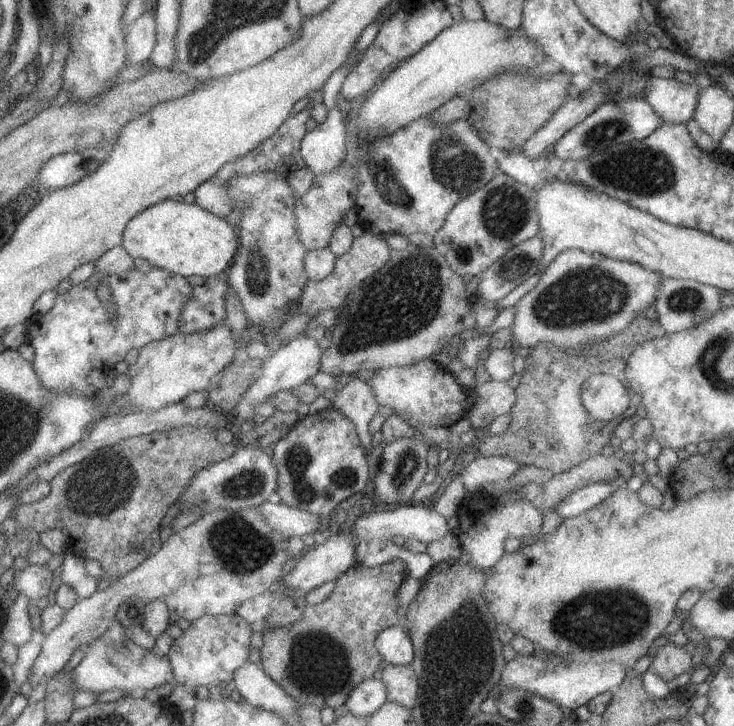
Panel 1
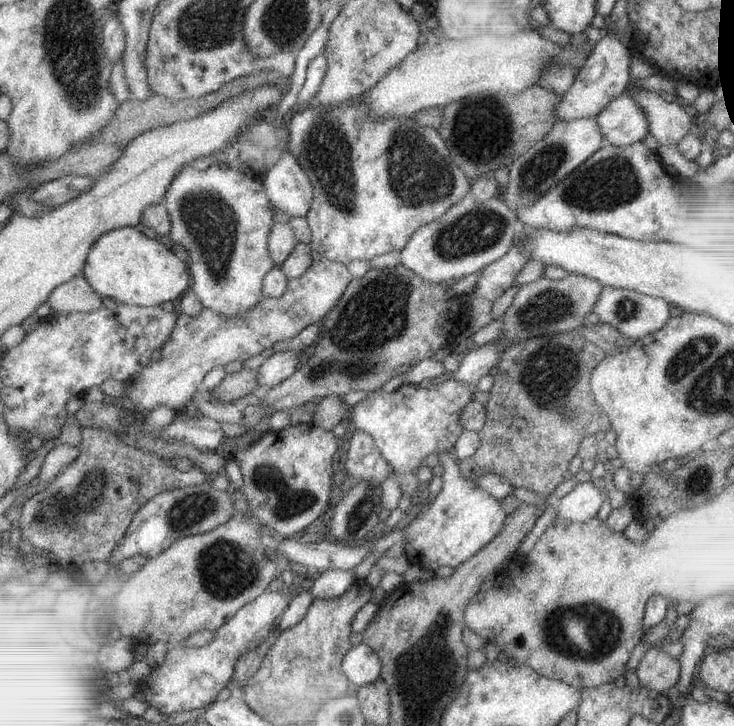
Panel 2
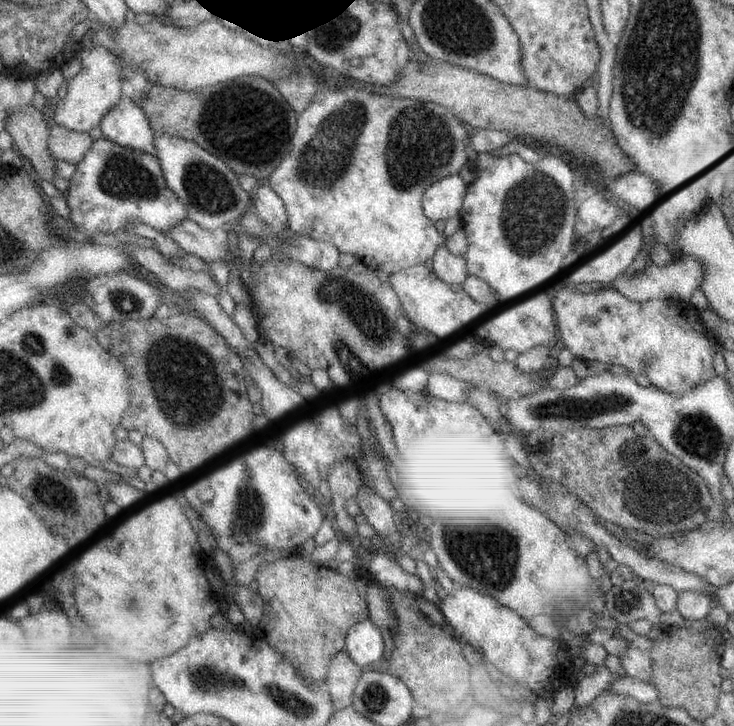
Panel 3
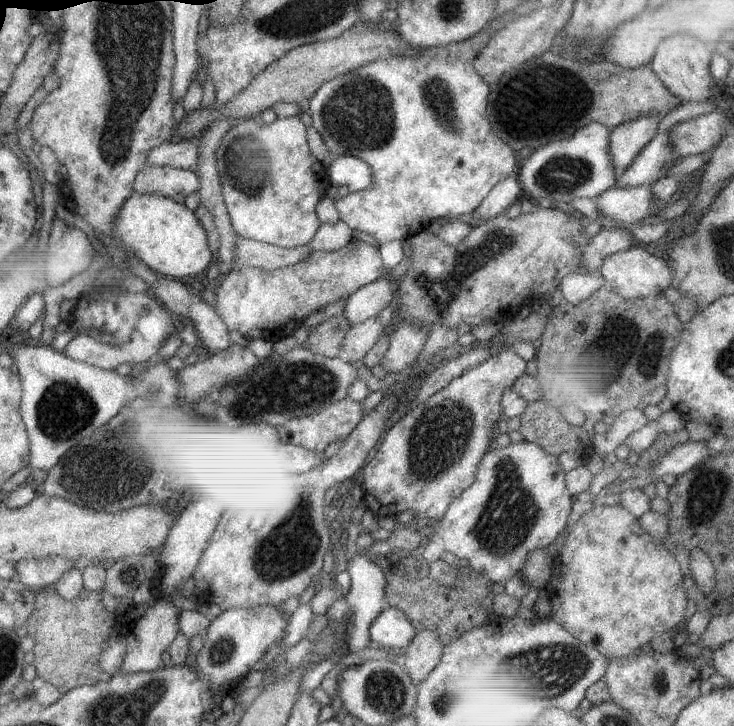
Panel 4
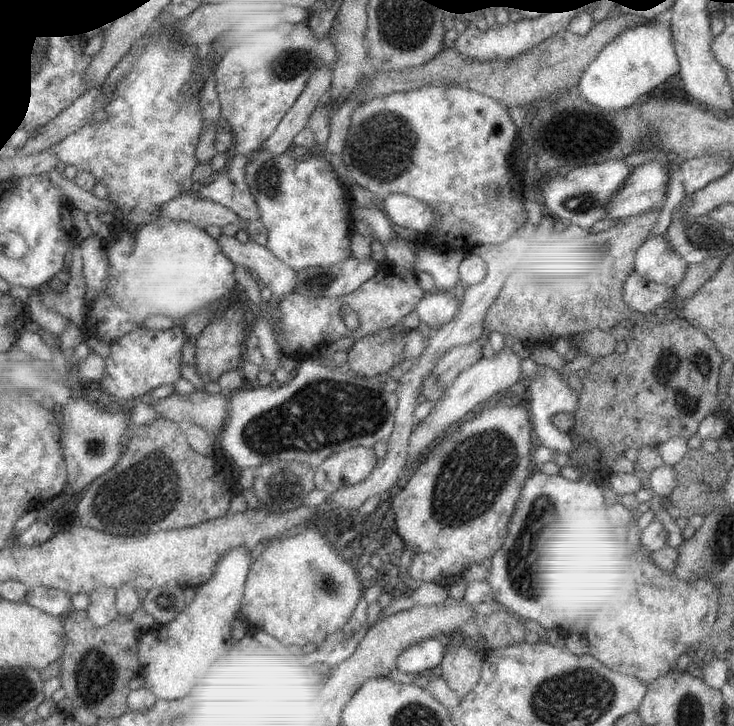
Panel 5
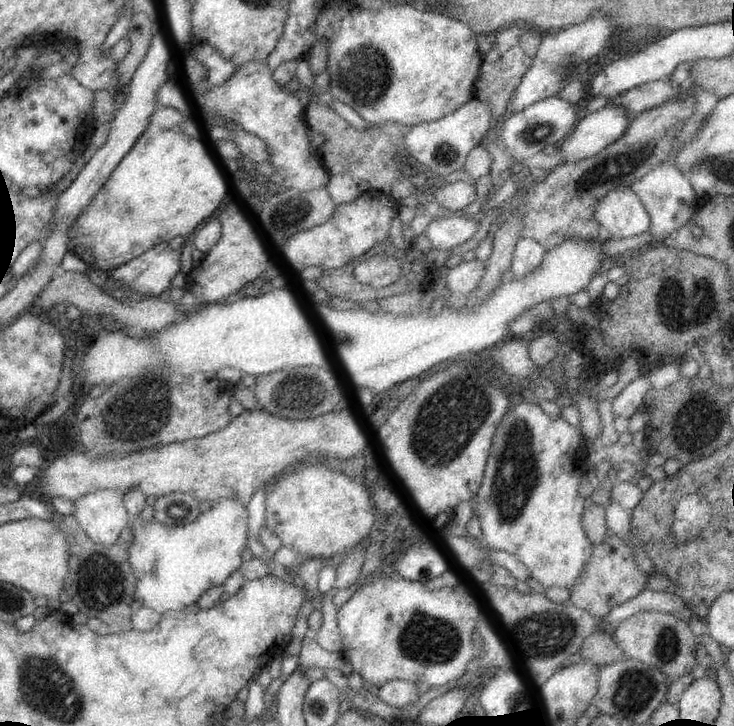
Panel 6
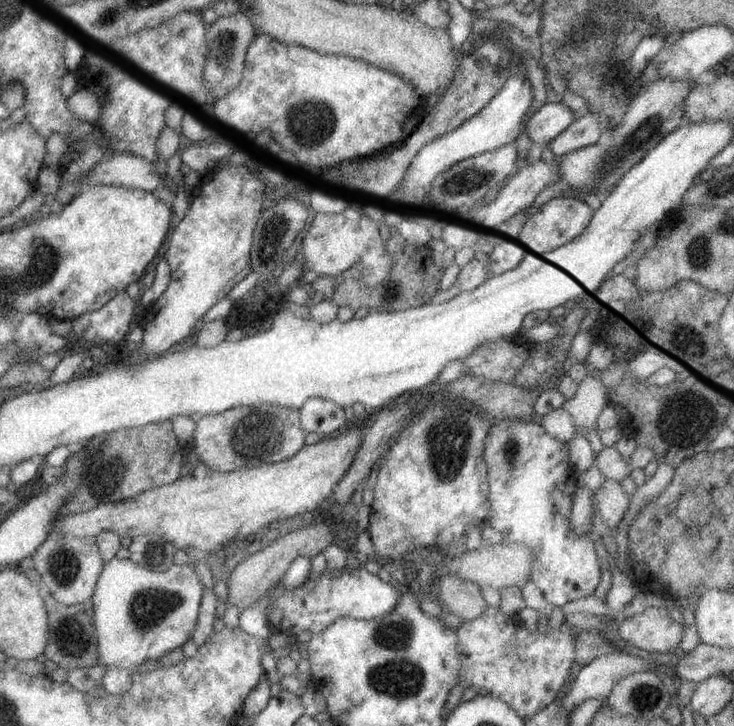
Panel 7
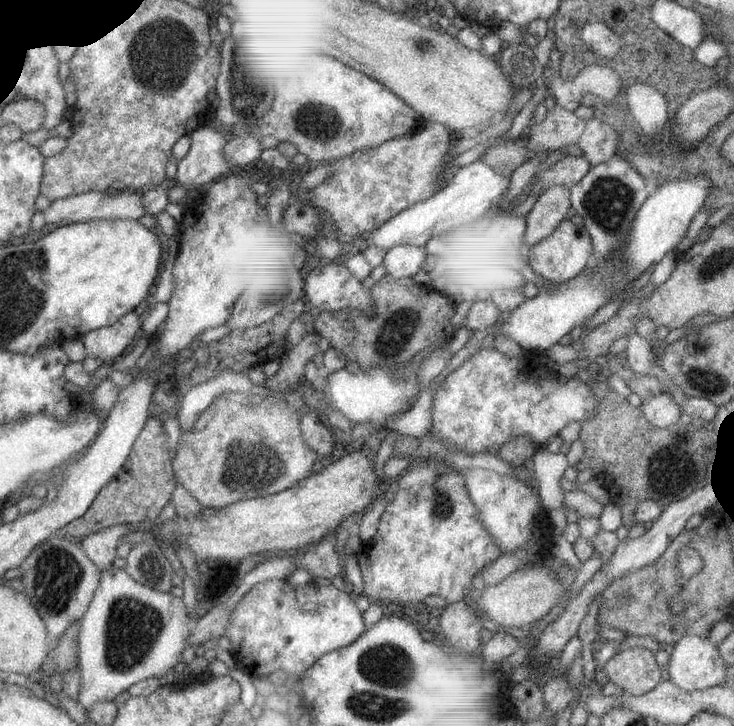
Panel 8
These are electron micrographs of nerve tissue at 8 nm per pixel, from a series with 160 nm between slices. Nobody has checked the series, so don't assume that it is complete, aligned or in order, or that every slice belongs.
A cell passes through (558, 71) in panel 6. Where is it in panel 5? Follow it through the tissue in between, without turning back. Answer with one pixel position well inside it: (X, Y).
(641, 57)

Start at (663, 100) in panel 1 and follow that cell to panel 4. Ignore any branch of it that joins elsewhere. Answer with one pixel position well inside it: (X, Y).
(626, 140)

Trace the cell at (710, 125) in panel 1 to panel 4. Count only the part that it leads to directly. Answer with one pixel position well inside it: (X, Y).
(681, 61)

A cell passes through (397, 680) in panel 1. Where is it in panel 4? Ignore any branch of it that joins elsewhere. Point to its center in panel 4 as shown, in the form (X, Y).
(423, 654)

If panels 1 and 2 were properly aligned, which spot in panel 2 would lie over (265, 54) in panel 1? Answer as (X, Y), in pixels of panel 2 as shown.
(222, 81)

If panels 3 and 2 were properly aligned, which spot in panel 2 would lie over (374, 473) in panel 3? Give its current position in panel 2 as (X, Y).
(344, 504)

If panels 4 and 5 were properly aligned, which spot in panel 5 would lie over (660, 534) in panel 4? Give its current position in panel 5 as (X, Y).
(691, 568)

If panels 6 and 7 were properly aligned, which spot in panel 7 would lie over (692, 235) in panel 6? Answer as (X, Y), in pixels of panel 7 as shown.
(655, 262)

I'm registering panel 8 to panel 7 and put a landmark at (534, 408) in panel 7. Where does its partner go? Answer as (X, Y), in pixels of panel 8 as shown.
(522, 456)

